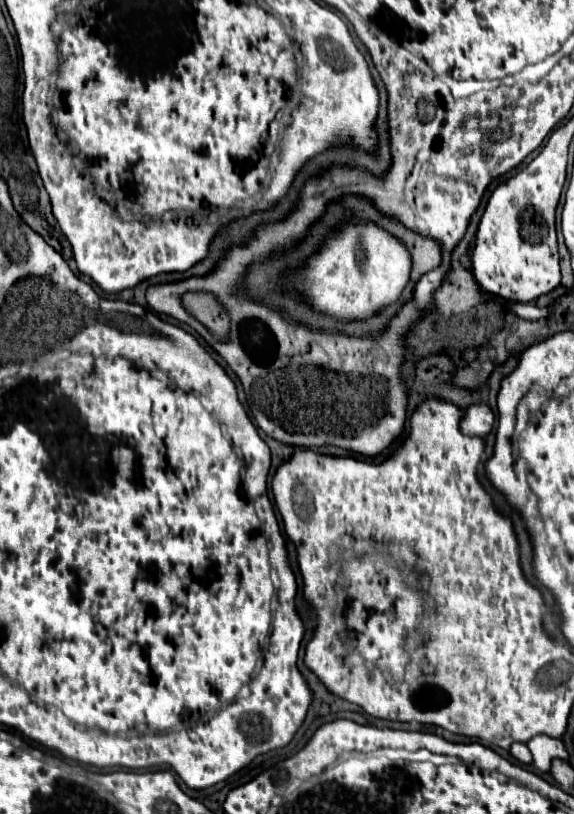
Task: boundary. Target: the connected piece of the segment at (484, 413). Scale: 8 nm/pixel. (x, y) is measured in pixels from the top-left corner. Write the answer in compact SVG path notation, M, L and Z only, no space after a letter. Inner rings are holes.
M474 404L464 410L460 420L460 432L464 436L478 436L484 438L494 426L494 414L488 404Z

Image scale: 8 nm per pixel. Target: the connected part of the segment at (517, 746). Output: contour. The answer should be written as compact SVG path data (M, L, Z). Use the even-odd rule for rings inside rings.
M514 742L512 748L510 748L510 754L512 754L518 762L522 762L522 764L530 764L530 762L532 762L532 754L530 754L528 746L522 744L522 742Z

